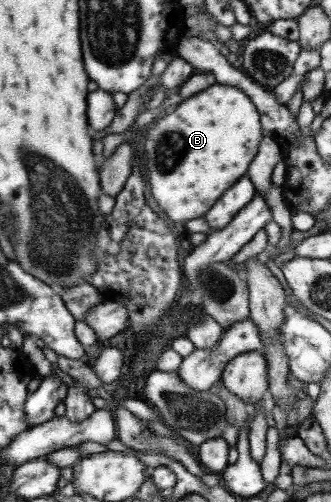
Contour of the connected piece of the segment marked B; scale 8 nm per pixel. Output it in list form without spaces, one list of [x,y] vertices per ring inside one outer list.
[[[215,82],[208,90],[186,100],[186,106],[178,106],[176,112],[152,124],[147,131],[148,140],[145,139],[143,150],[146,154],[144,160],[148,158],[148,164],[144,162],[144,166],[148,166],[146,176],[150,176],[154,203],[173,221],[183,225],[187,220],[203,218],[216,200],[220,200],[222,194],[250,170],[250,164],[266,135],[260,111],[254,103],[240,87]]]

